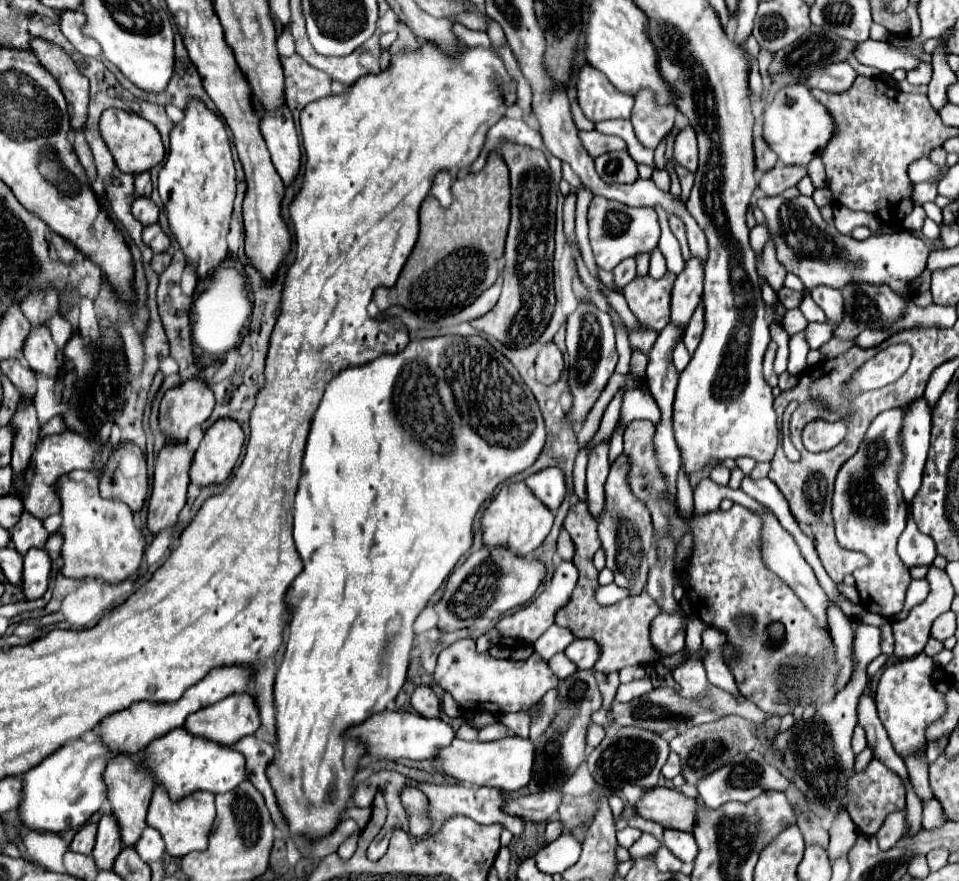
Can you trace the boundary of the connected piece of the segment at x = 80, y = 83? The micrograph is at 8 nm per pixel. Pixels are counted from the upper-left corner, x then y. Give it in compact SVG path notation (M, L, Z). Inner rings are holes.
M34 37L30 41L30 49L40 59L40 63L58 79L58 85L68 103L72 127L82 129L88 117L88 79L78 71L72 57L56 43Z

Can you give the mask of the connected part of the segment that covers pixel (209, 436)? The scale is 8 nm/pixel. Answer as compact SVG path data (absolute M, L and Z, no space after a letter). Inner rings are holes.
M224 417L210 425L200 441L192 467L190 481L198 485L222 483L230 477L244 445L244 431L236 419Z

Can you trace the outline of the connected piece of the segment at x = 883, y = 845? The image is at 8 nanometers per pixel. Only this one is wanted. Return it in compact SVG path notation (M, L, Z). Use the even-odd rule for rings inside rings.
M906 811L890 813L875 835L879 848L882 851L888 851L902 838L906 830Z

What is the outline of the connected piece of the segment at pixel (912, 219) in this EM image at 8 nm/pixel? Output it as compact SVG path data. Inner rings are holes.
M914 205L912 213L910 213L910 215L906 215L906 221L902 221L902 227L904 227L904 229L908 229L908 231L912 231L912 229L922 229L924 219L926 219L924 209L922 209L920 205Z

